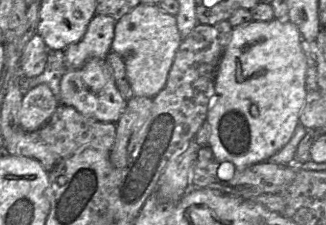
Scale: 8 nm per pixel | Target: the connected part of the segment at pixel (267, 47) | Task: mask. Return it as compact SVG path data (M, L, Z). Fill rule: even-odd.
M286 18L252 20L232 29L217 69L214 98L206 119L210 125L208 146L214 160L230 162L243 169L267 161L289 142L299 124L300 111L306 97L306 59L301 40L296 25Z

